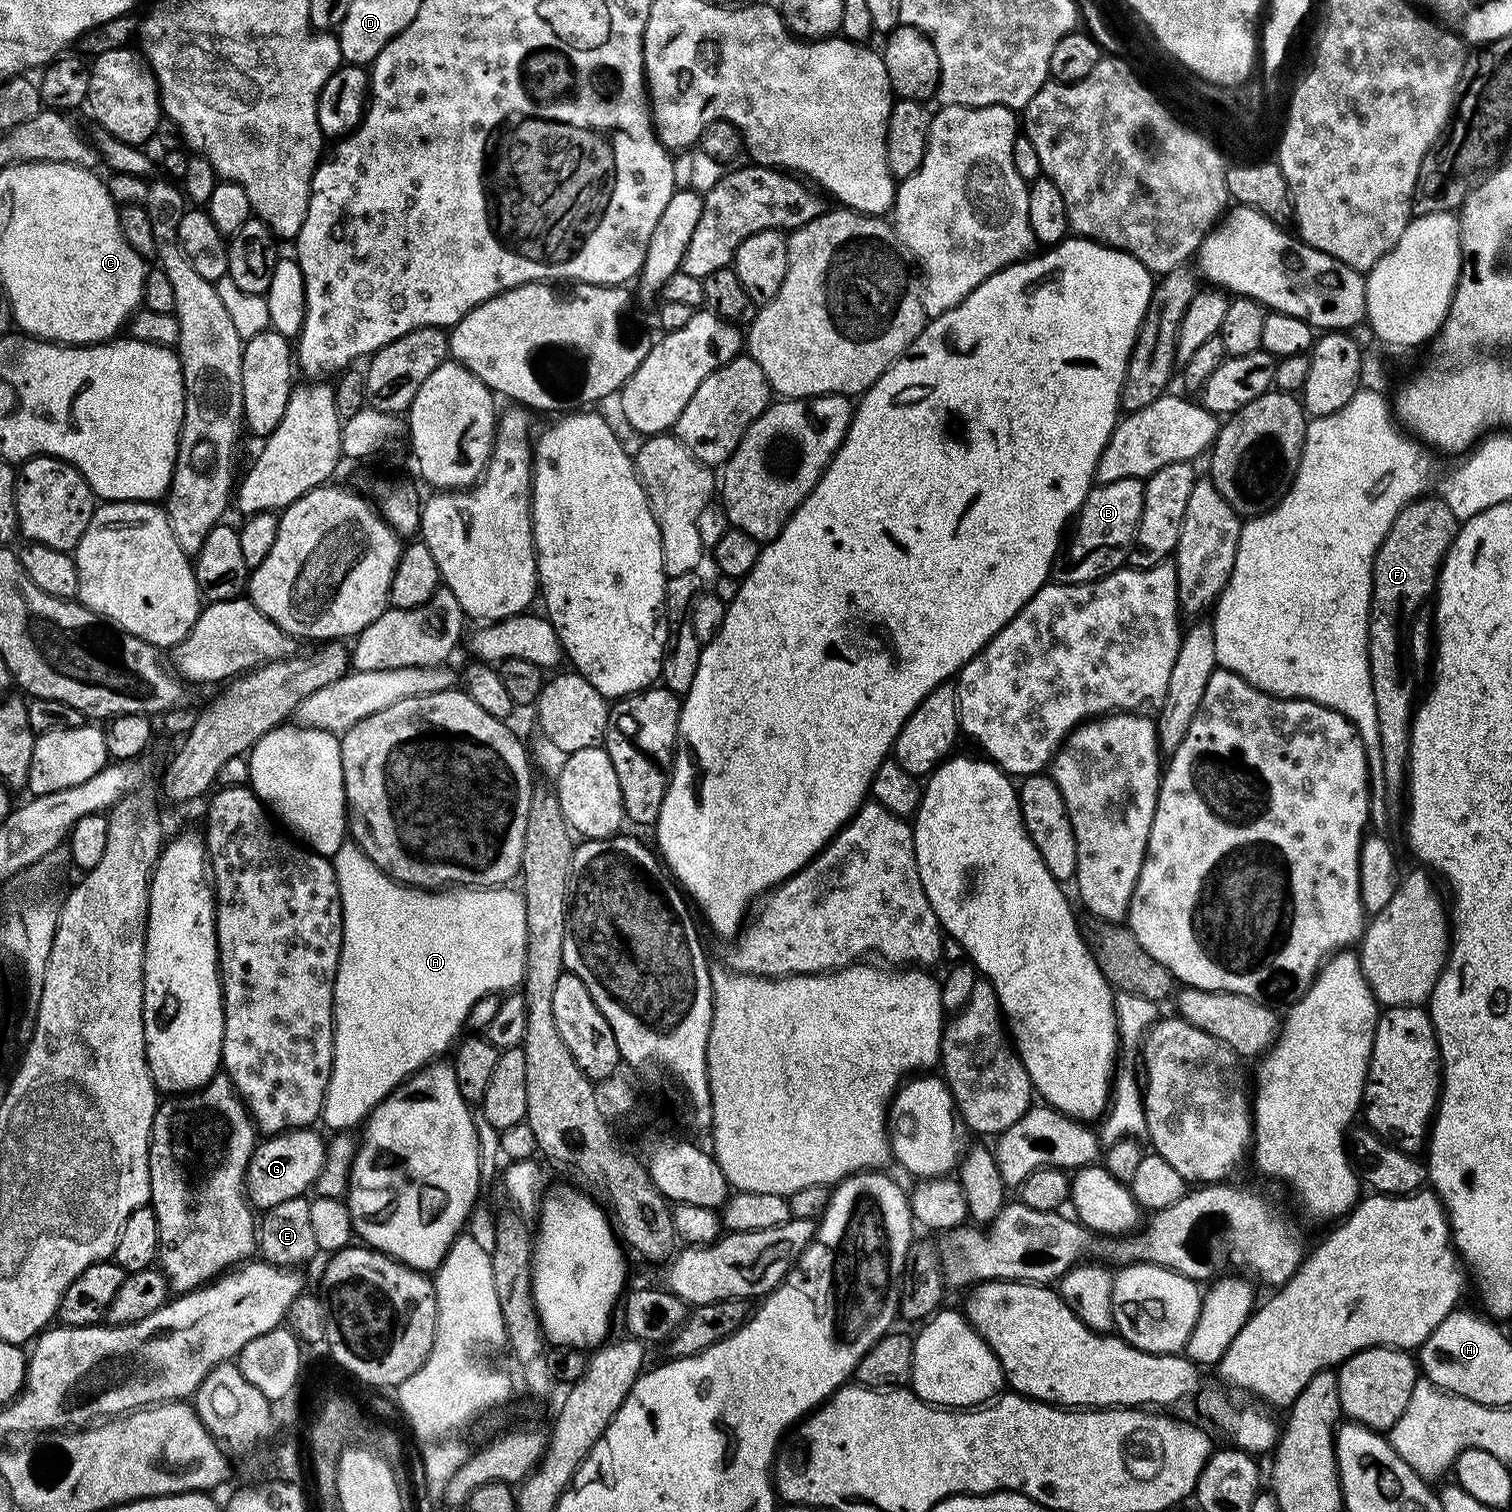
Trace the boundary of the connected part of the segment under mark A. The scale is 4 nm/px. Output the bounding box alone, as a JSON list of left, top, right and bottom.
[322,846,528,1130]

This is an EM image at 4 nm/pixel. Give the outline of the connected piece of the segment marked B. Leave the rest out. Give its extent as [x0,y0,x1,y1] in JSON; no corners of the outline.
[1051,478,1144,584]

